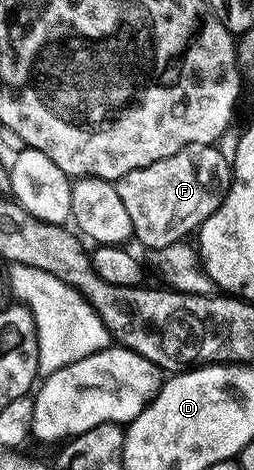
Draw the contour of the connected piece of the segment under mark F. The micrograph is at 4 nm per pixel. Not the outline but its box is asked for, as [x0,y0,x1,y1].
[116,144,233,249]

